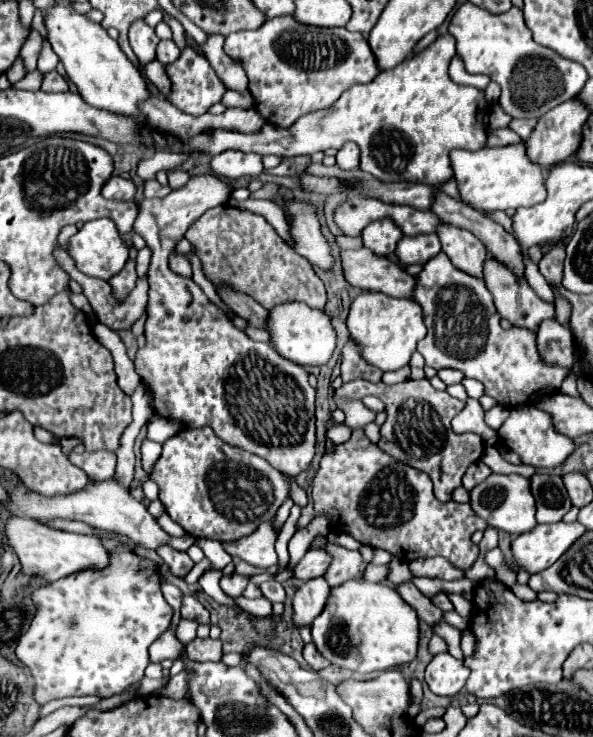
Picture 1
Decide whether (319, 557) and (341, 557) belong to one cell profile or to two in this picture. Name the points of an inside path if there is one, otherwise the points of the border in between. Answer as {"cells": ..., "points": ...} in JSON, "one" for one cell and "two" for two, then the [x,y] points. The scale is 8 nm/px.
{"cells":"two","points":[[323,546],[332,556],[331,564],[328,566],[324,577]]}

